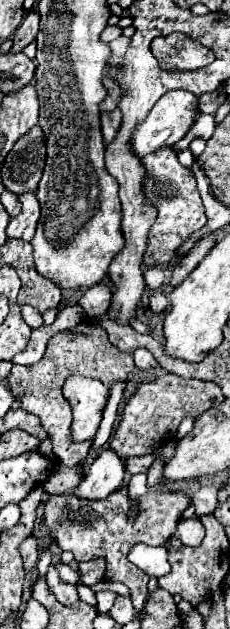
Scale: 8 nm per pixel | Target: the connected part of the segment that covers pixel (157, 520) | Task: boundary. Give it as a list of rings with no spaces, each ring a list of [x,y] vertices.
[[[120,488],[112,492],[104,500],[84,500],[74,494],[62,494],[62,496],[50,496],[44,504],[44,524],[52,536],[52,540],[62,548],[70,550],[78,562],[92,560],[98,556],[106,558],[106,580],[110,582],[122,582],[130,588],[130,598],[134,602],[136,610],[144,608],[144,602],[148,598],[148,576],[136,568],[132,562],[128,562],[128,552],[134,544],[144,542],[152,546],[162,546],[168,536],[172,536],[182,512],[188,508],[190,498],[176,490],[176,492],[163,492],[150,489],[138,499],[140,511],[134,520],[128,518],[128,490]]]

